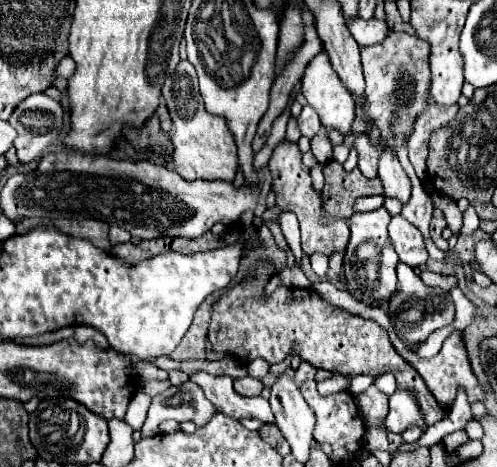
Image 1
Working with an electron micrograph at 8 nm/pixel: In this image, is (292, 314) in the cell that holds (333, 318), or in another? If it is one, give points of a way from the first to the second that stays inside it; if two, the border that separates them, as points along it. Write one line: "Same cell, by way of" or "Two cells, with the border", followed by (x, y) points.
Same cell, by way of (327, 324), (307, 307)

